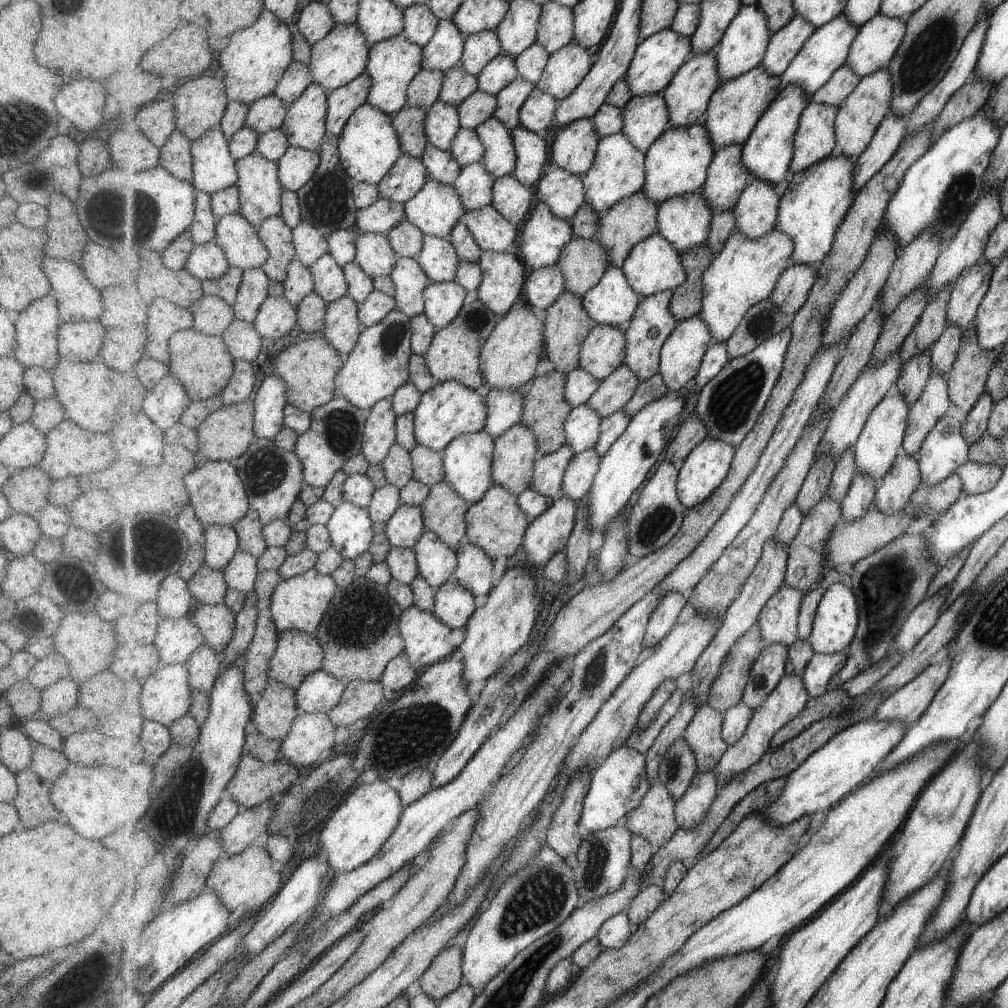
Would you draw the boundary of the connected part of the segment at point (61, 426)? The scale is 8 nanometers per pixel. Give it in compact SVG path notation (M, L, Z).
M65 418L57 426L44 433L44 439L45 452L37 466L55 480L57 480L57 476L65 478L67 474L79 476L79 474L97 472L97 470L107 468L113 462L113 450L111 450L111 444L107 442L105 434L91 434L87 430L77 428L74 422Z

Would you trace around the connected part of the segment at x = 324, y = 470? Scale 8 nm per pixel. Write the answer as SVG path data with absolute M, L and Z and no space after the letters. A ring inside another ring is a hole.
M339 394L331 402L312 412L312 429L300 434L296 444L297 456L304 464L304 480L307 484L329 486L348 460L362 452L365 425L371 413L372 409L365 410L355 406L348 398Z

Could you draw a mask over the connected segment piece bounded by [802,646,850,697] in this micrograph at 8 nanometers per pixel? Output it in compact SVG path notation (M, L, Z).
M850 646L841 653L835 653L834 655L815 653L802 674L811 697L820 697L830 691L833 684L832 678L843 670L849 651Z

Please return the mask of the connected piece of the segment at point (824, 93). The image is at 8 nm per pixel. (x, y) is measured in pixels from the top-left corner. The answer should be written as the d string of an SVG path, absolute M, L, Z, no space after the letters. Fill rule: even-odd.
M845 64L833 74L825 86L812 94L811 100L814 103L840 107L843 101L851 96L861 79L862 76L859 76L851 66Z

